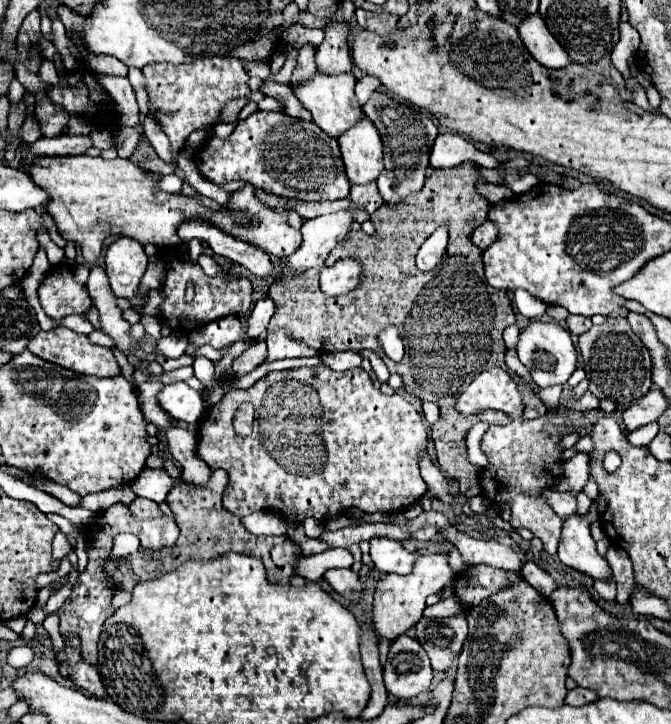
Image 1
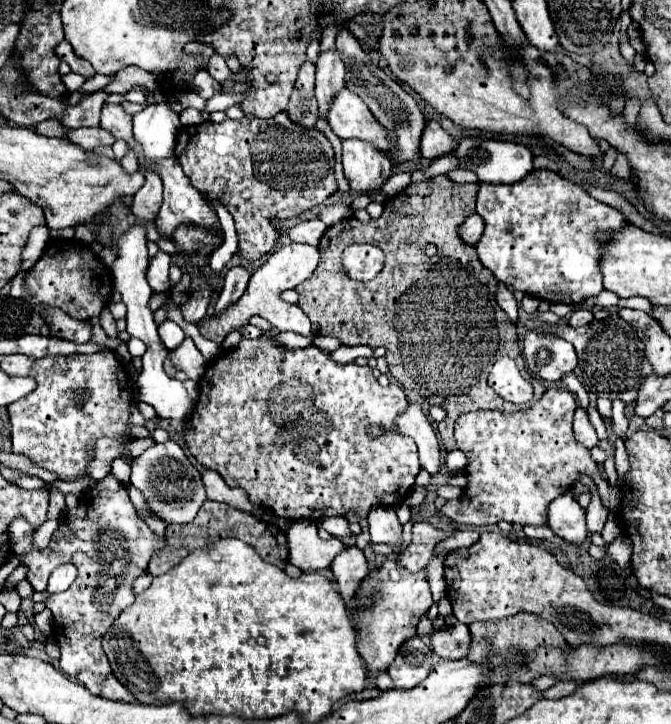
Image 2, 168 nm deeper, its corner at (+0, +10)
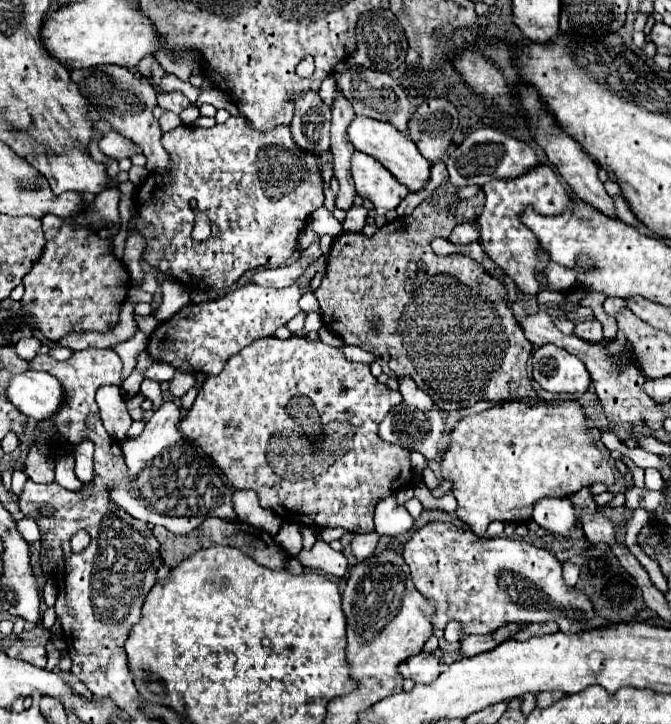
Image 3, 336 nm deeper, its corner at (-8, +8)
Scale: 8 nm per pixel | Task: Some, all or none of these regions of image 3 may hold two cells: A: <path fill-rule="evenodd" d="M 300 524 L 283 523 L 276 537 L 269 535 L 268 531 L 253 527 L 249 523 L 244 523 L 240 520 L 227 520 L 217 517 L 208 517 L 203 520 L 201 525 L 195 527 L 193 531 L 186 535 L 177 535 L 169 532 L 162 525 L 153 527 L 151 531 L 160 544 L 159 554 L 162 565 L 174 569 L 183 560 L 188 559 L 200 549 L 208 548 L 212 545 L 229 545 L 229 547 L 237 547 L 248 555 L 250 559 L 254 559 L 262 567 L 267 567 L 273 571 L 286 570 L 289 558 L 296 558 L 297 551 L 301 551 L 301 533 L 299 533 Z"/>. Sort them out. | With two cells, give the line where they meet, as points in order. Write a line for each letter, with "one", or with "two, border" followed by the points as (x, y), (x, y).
A: two, border (275, 537), (275, 540), (290, 557)

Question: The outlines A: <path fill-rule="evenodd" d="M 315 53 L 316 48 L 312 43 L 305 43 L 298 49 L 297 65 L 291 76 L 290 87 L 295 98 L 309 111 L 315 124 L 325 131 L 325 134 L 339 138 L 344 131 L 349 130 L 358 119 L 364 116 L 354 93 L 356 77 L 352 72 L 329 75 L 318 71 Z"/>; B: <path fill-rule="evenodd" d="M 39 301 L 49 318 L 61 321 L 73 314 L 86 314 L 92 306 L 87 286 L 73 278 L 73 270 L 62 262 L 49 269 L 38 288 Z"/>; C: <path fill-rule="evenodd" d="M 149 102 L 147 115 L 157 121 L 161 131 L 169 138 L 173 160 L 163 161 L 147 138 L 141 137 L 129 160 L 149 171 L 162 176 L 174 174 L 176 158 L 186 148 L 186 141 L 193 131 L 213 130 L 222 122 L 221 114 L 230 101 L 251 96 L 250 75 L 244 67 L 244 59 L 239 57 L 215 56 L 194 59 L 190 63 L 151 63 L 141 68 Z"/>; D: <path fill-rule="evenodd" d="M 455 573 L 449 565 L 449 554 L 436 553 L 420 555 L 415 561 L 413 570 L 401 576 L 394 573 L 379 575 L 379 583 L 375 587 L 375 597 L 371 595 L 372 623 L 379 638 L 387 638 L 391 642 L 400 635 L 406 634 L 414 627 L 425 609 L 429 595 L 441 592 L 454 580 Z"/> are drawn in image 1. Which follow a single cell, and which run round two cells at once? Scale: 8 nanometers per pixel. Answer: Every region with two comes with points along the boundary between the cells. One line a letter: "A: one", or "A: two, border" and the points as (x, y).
A: two, border (317, 70), (310, 78), (298, 82), (292, 88)
B: one
C: one
D: one

